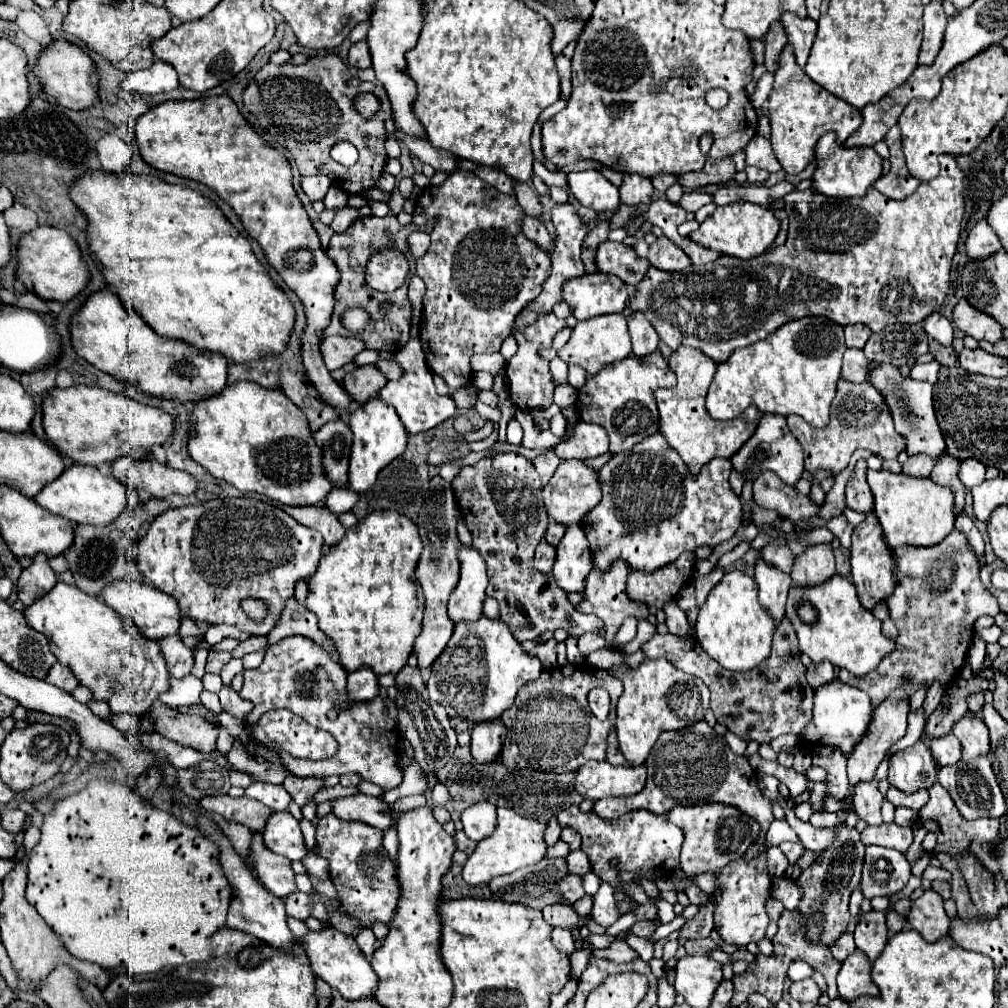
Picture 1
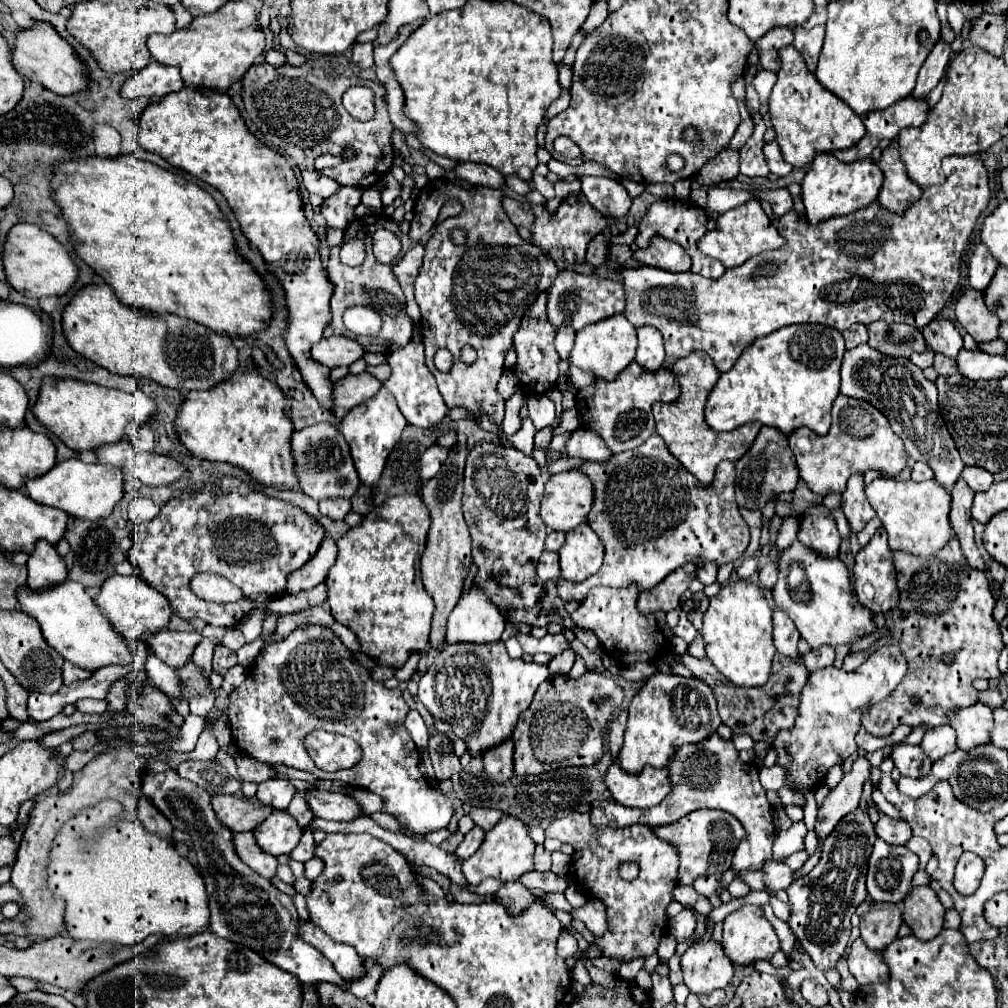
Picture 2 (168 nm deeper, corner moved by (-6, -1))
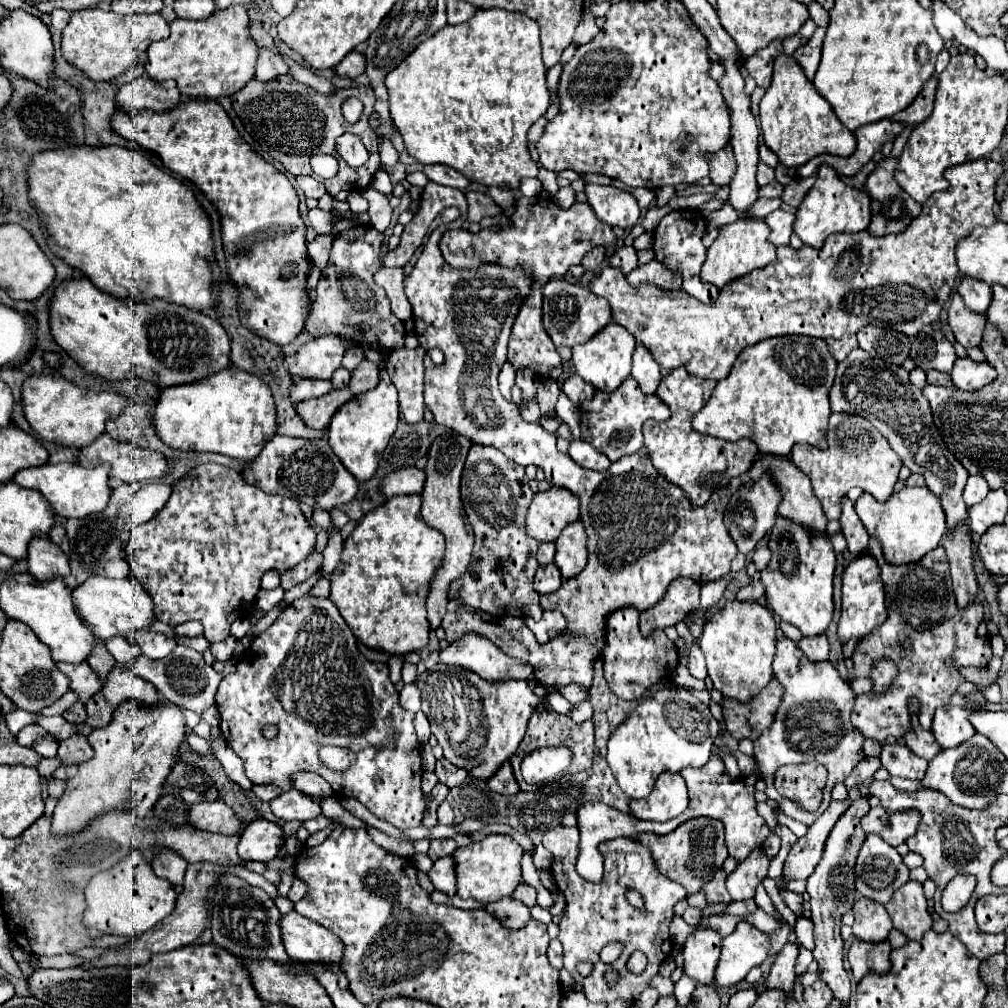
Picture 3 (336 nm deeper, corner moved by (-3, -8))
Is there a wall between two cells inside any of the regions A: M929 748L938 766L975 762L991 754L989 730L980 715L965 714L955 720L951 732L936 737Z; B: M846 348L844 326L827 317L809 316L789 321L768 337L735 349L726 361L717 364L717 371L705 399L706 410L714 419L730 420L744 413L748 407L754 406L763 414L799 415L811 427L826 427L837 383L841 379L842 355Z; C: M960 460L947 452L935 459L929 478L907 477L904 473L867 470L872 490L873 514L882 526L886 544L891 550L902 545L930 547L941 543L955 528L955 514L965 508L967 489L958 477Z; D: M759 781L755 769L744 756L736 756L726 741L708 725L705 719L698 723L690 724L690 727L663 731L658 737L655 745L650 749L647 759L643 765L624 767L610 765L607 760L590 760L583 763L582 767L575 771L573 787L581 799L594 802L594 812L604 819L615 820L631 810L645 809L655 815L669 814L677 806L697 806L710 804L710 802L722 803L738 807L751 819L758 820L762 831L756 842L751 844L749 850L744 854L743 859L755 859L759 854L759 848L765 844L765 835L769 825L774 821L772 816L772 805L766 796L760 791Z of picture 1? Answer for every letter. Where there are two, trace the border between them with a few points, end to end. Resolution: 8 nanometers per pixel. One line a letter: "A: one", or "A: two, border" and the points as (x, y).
A: two, border (950, 732), (961, 745), (961, 760)
B: one
C: two, border (929, 477), (933, 482), (945, 486), (953, 494), (953, 509), (955, 513)
D: two, border (643, 764), (646, 769), (646, 780), (640, 790), (626, 796), (599, 798), (594, 802)

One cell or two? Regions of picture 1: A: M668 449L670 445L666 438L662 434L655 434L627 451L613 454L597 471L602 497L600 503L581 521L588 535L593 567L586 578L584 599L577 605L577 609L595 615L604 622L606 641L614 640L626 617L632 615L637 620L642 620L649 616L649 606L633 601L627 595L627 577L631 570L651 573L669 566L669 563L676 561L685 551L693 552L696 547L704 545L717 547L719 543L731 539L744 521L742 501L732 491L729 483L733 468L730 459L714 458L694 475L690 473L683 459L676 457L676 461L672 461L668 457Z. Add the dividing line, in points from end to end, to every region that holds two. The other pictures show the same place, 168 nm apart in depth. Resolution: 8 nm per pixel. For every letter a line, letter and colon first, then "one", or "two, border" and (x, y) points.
A: two, border (593, 566), (598, 566), (605, 570), (615, 559), (621, 558), (630, 570)

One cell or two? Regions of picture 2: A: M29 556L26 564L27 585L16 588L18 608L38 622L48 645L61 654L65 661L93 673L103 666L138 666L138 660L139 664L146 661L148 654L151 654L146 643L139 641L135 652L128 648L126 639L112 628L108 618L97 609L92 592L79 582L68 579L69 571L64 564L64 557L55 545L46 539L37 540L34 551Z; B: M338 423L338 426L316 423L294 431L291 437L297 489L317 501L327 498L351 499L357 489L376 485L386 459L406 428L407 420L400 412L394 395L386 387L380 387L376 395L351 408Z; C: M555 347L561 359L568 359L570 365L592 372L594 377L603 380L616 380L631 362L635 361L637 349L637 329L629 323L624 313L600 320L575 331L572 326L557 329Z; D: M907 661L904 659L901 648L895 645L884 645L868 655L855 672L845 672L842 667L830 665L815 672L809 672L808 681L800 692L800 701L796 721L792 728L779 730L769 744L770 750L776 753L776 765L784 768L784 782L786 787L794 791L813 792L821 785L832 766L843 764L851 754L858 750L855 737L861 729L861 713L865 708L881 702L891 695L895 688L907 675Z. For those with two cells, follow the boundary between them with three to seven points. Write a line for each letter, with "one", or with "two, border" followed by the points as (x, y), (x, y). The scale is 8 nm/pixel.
A: two, border (67, 579), (40, 589), (32, 589), (26, 585)
B: two, border (337, 426), (337, 430), (345, 439), (349, 448), (352, 463), (362, 486)
C: two, border (575, 331), (574, 342), (569, 351), (568, 358)
D: one

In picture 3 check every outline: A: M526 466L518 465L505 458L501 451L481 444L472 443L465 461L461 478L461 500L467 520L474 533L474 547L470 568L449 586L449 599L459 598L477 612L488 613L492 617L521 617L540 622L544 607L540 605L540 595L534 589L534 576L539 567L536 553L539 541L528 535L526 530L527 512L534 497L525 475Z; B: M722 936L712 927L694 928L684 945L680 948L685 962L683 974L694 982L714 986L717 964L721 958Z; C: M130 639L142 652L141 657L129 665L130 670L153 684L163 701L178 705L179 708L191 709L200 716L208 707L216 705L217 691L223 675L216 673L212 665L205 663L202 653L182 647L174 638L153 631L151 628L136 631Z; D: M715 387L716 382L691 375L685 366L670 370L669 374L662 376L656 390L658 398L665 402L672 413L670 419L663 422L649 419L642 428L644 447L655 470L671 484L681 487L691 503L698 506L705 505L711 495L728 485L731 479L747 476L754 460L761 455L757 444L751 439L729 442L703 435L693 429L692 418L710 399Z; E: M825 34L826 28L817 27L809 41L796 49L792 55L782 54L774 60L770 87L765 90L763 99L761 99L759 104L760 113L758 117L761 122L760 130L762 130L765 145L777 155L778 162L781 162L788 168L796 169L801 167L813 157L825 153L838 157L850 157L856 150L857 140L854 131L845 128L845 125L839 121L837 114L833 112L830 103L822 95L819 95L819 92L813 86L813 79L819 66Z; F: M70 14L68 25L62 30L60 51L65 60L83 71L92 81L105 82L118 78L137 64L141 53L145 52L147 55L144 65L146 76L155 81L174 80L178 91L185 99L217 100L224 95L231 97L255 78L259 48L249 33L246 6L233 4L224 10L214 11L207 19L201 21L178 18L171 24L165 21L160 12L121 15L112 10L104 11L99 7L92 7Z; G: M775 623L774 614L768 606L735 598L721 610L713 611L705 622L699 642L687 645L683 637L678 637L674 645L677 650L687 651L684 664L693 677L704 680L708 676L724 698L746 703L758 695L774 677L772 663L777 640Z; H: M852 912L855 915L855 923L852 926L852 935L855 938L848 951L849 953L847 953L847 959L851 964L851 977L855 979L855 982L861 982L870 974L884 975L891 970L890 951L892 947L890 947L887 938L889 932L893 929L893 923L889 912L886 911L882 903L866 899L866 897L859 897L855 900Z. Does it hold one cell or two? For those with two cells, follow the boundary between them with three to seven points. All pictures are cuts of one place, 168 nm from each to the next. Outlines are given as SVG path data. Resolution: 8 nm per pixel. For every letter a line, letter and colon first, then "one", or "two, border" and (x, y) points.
A: one
B: one
C: two, border (178, 644), (163, 658), (153, 659), (142, 654)
D: one
E: two, border (791, 56), (801, 69), (812, 82)
F: two, border (170, 24), (168, 35), (164, 39), (153, 42), (146, 51)
G: two, border (698, 642), (698, 646), (705, 659), (705, 668), (708, 675)
H: two, border (855, 938), (867, 942), (887, 941)

